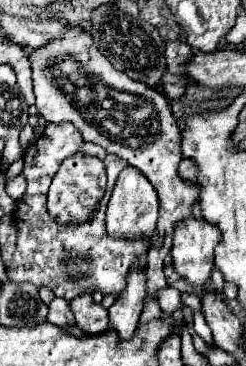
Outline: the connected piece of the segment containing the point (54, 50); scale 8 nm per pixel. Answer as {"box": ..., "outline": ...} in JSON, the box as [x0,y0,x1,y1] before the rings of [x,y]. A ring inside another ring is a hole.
{"box":[29,26,199,322],"outline":[[[71,26],[61,38],[55,38],[49,44],[31,50],[29,60],[33,70],[33,88],[39,114],[47,122],[75,124],[77,130],[83,134],[83,140],[99,144],[107,152],[113,152],[119,158],[127,160],[131,166],[141,170],[153,184],[159,196],[157,236],[161,236],[163,240],[161,244],[151,244],[147,254],[147,300],[145,310],[141,314],[141,322],[161,318],[163,312],[157,306],[157,300],[151,298],[151,294],[157,288],[167,286],[163,259],[172,246],[173,226],[175,222],[191,214],[191,208],[199,198],[199,186],[193,182],[183,182],[177,174],[177,166],[181,162],[181,130],[171,112],[169,100],[155,88],[135,82],[127,74],[115,70],[111,62],[95,48],[91,34],[83,26]],[[67,60],[75,60],[79,64],[77,72],[67,74]]]}

